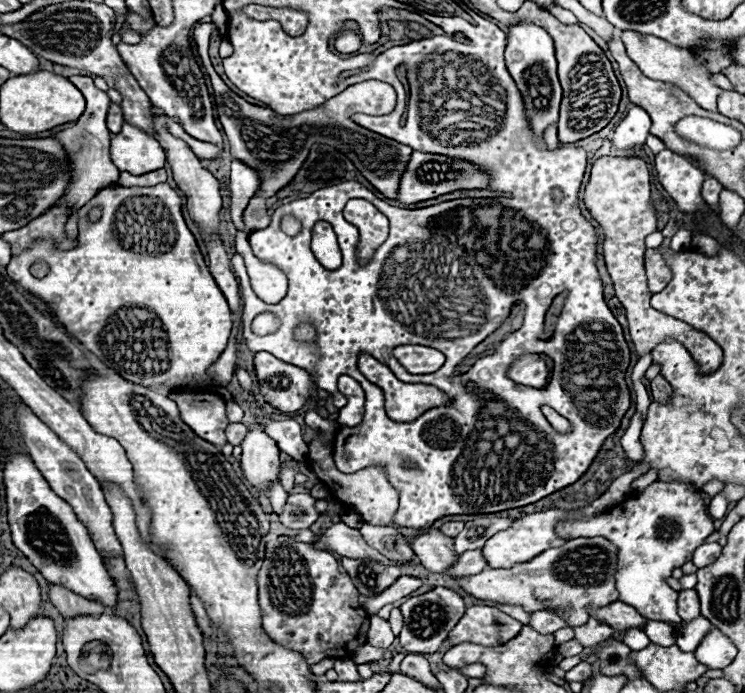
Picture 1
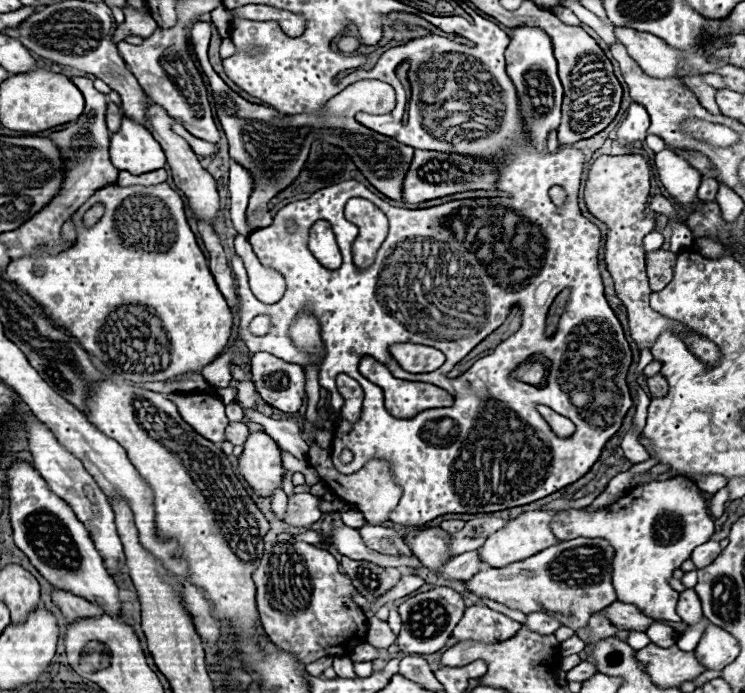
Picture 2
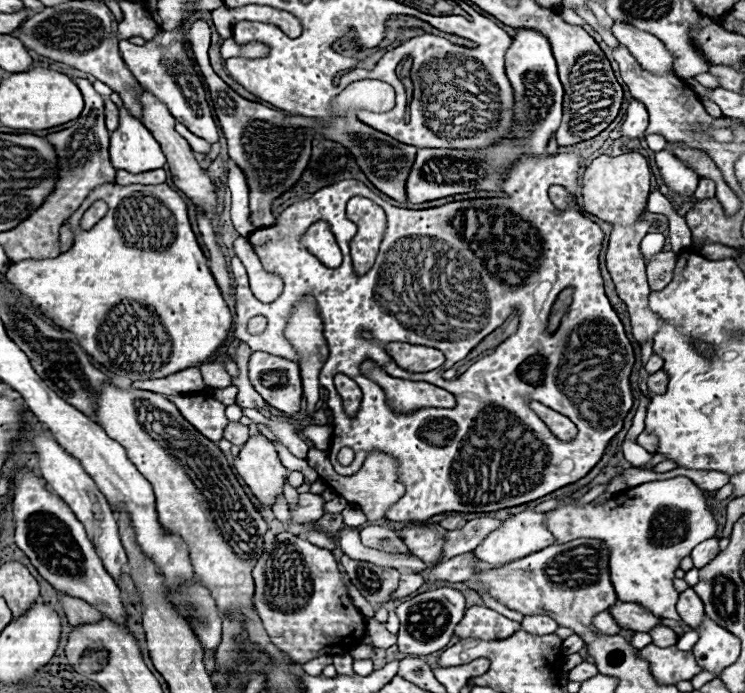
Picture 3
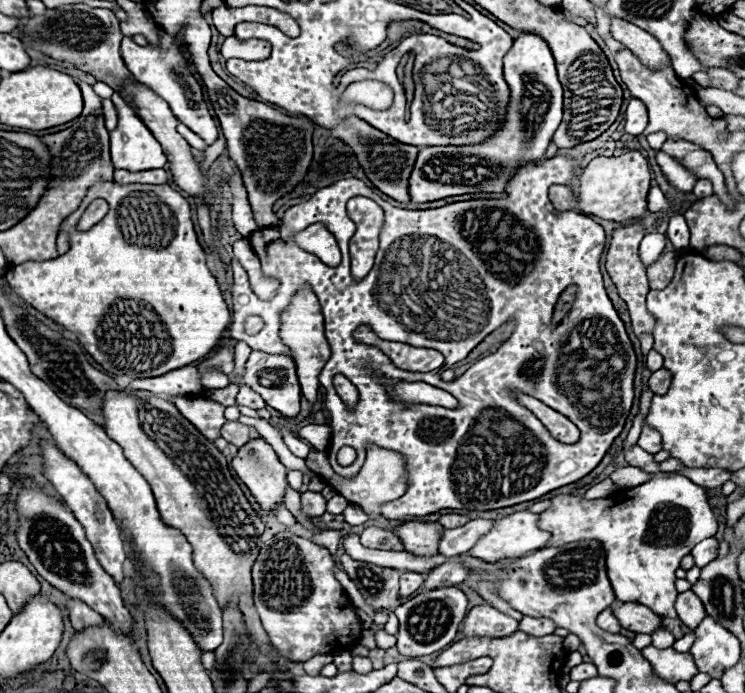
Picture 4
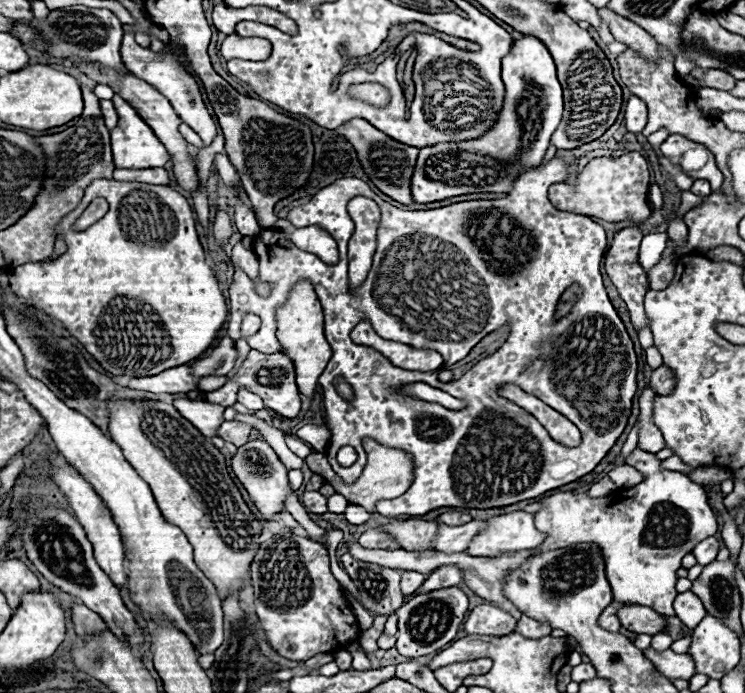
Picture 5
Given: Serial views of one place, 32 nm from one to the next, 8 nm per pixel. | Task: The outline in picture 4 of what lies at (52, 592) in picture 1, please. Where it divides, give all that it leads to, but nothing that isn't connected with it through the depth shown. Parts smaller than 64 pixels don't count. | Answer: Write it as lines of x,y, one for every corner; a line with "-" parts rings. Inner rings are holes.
70,598
66,602
66,610
68,610
68,618
70,618
70,624
74,626
74,630
84,630
88,626
100,626
104,622
104,618
94,612
88,604
76,600
76,598

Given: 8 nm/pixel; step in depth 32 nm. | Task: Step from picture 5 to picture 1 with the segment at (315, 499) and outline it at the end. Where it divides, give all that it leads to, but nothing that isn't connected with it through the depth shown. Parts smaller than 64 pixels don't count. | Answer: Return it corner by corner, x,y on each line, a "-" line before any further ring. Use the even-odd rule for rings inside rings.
308,492
302,494
290,494
280,516
280,522
290,530
304,530
310,528
318,518
320,512
314,510
314,498

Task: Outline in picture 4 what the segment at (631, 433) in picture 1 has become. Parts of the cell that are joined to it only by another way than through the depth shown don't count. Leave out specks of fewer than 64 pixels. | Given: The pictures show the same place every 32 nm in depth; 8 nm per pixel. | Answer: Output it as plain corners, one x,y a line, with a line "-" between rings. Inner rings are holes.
632,446
630,450
626,450
624,456
628,464
642,468
646,472
652,472
654,478
636,488
620,490
610,498
582,500
582,496
570,496
570,494
556,496
552,498
552,508
540,514
540,528
552,534
548,546
562,546
576,540
598,540
606,550
608,578
616,592
616,600
646,604
648,608
654,608
654,612
658,612
658,616
662,618
678,618
674,610
674,604
678,598
678,592
674,588
674,580
676,580
674,572
680,568
680,560
694,548
694,544
702,542
704,538
712,538
716,534
718,522
708,504
704,488
696,486
692,480
680,474
666,476
664,472
658,470
654,456
638,446

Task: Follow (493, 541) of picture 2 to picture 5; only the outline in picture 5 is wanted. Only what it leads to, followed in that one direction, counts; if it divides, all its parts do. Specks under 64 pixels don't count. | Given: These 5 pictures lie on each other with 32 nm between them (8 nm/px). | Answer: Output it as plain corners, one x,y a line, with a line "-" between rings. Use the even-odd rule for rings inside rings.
512,512
506,516
496,516
488,520
488,528
476,536
472,546
466,550
470,556
482,556
482,558
494,558
504,552
522,552
538,548
546,540
544,532
538,532
534,526
534,516
528,512

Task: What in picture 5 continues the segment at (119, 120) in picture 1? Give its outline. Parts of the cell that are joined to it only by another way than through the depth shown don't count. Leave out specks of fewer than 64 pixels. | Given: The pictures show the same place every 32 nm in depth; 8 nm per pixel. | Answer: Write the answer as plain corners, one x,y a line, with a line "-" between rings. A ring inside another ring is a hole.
102,100
100,102
100,108
102,108
102,116
104,116
104,122
106,122
106,128
112,130
114,124
116,124
116,110
112,106
112,100

